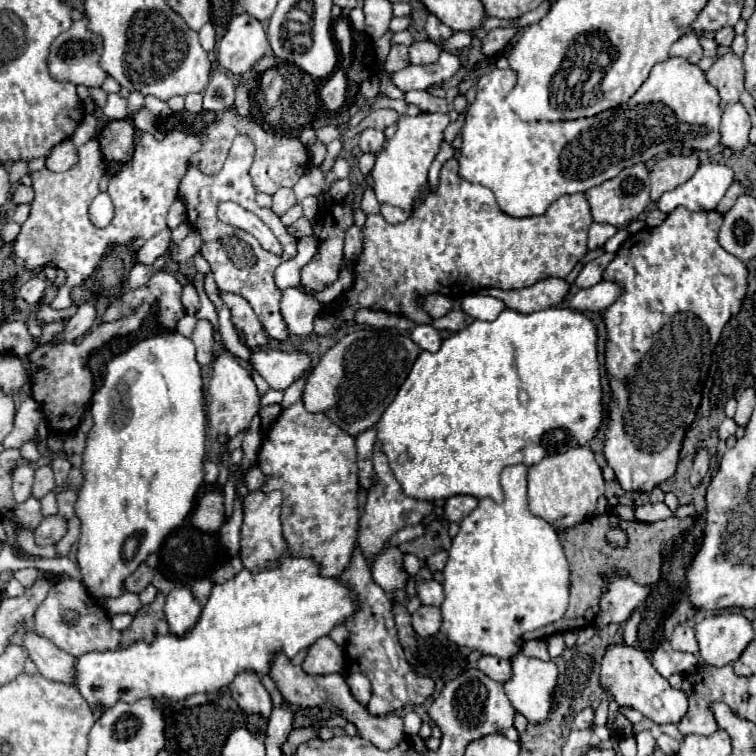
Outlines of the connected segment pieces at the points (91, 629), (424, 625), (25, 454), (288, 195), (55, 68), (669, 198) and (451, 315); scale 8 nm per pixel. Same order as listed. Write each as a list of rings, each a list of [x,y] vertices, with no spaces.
[[[64,578],[50,588],[48,596],[34,614],[34,630],[72,656],[116,650],[116,642],[120,644],[120,632],[112,628],[110,616],[106,614],[102,604],[98,604],[74,578]]]
[[[420,606],[412,614],[412,626],[420,636],[432,636],[440,630],[442,624],[442,614],[440,608],[436,606]]]
[[[26,442],[26,444],[20,448],[20,452],[22,452],[22,458],[24,458],[26,462],[38,462],[38,460],[40,460],[40,452],[38,452],[38,448],[36,448],[34,442]]]
[[[280,188],[274,196],[272,196],[272,210],[278,214],[279,217],[286,213],[288,208],[292,208],[297,203],[294,190],[292,188]]]
[[[82,18],[78,22],[74,22],[70,26],[70,30],[62,32],[50,46],[50,56],[48,56],[48,64],[50,64],[50,74],[56,80],[68,80],[74,84],[84,84],[88,88],[94,86],[102,86],[102,82],[106,80],[106,72],[100,66],[100,56],[102,56],[102,38],[88,30],[88,18]]]
[[[700,164],[696,174],[684,182],[682,186],[666,192],[660,200],[658,200],[658,208],[666,214],[670,214],[676,206],[686,206],[688,210],[716,210],[718,202],[722,200],[722,196],[726,194],[726,190],[730,188],[730,184],[734,182],[734,172],[732,168],[728,168],[726,164]]]
[[[452,310],[446,316],[432,320],[432,326],[438,330],[448,330],[448,332],[458,332],[464,330],[466,326],[470,326],[474,322],[472,316],[468,316],[464,310]]]

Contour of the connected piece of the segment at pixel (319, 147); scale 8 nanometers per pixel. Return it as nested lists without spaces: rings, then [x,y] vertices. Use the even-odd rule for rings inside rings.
[[[316,140],[316,142],[308,148],[308,154],[310,154],[310,162],[312,162],[314,166],[320,166],[322,160],[324,160],[324,156],[326,156],[326,144],[320,142],[320,140]]]

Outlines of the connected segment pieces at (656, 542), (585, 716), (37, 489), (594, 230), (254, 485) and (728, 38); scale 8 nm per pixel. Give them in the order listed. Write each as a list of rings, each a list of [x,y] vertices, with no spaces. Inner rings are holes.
[[[604,514],[604,516],[594,516],[588,522],[582,522],[580,526],[574,526],[572,530],[562,530],[558,532],[568,564],[570,564],[570,606],[564,614],[564,618],[560,618],[554,624],[548,624],[532,634],[526,634],[526,638],[548,638],[550,634],[556,632],[566,632],[572,628],[586,628],[592,624],[592,620],[598,616],[600,612],[600,596],[606,592],[608,588],[608,580],[610,574],[622,574],[622,576],[630,576],[636,584],[656,584],[660,580],[660,566],[662,566],[662,546],[668,542],[674,542],[676,538],[680,538],[684,532],[688,532],[692,528],[692,518],[666,518],[654,524],[642,524],[642,522],[630,522],[616,518],[614,514]],[[610,528],[620,528],[626,532],[626,546],[618,546],[612,548],[610,542],[606,540],[606,534]]]
[[[584,708],[576,718],[574,718],[574,728],[578,730],[586,730],[594,724],[594,710],[592,708]]]
[[[40,466],[36,470],[36,476],[34,476],[34,486],[32,486],[32,496],[36,500],[44,498],[48,492],[52,492],[56,488],[56,482],[54,482],[54,474],[52,474],[52,468],[50,466]]]
[[[594,222],[590,226],[590,232],[588,232],[588,250],[596,250],[600,246],[606,244],[606,240],[610,240],[618,230],[610,224],[600,224],[600,222]]]
[[[252,466],[248,470],[248,474],[246,474],[246,482],[248,482],[248,490],[252,492],[252,490],[262,488],[262,484],[266,482],[266,476],[264,476],[264,472],[258,466]]]
[[[724,26],[724,28],[720,28],[720,30],[716,32],[716,38],[714,38],[714,40],[716,40],[720,46],[726,46],[726,48],[730,48],[730,44],[732,44],[734,36],[736,36],[734,28],[732,28],[732,26]]]

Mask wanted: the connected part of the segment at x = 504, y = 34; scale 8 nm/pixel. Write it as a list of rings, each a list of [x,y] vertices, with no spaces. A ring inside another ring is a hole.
[[[508,26],[508,28],[496,28],[496,30],[490,30],[486,34],[486,38],[482,40],[482,52],[484,54],[498,54],[504,50],[504,46],[518,34],[518,28],[516,26]]]

